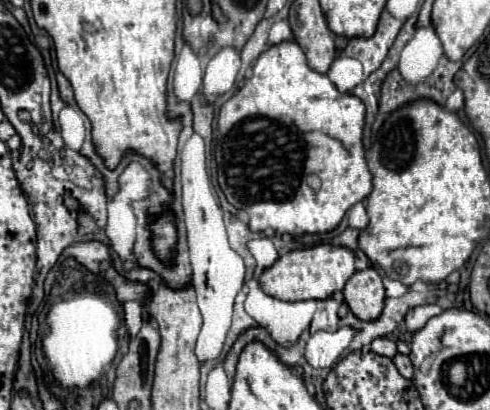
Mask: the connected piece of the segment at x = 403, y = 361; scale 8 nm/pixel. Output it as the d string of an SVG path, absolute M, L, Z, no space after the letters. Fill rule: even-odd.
M398 353L392 361L394 361L394 365L398 367L398 371L400 371L402 377L414 379L414 365L412 365L412 361L410 361L408 355L400 355L400 353Z

